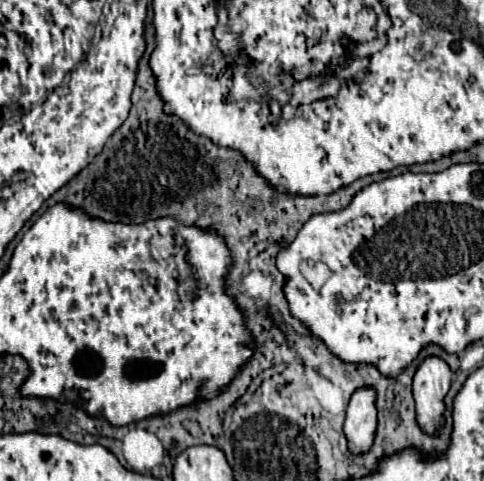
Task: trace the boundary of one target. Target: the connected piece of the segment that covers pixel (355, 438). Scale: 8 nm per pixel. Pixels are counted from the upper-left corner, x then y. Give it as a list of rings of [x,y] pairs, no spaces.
[[[365,387],[357,389],[349,401],[345,417],[345,437],[353,455],[363,455],[371,451],[377,429],[377,409],[375,409],[375,391]]]

